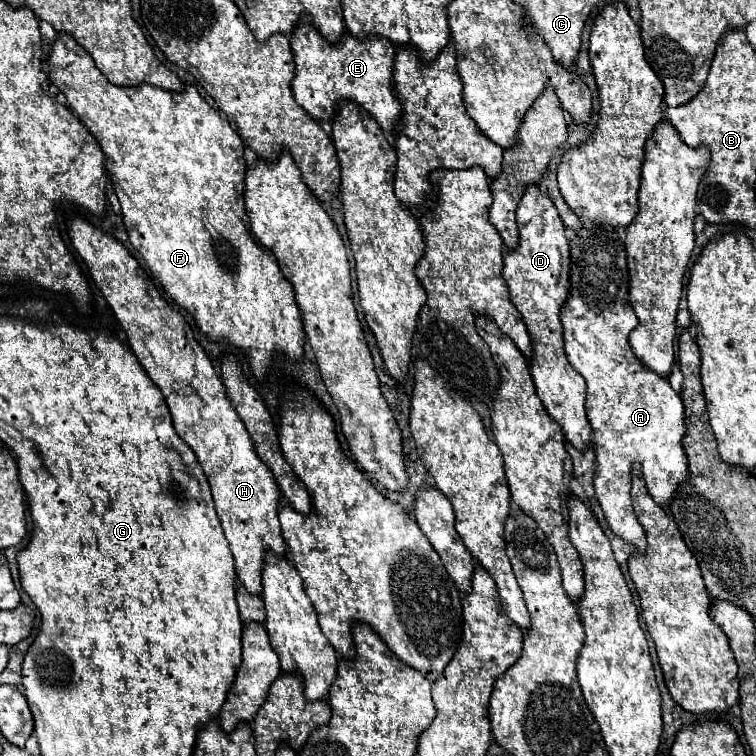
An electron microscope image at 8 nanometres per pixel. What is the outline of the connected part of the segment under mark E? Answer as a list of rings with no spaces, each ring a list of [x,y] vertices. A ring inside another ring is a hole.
[[[300,21],[290,37],[290,47],[294,53],[296,63],[296,77],[292,81],[292,93],[294,99],[314,121],[328,121],[332,123],[332,117],[338,111],[338,105],[342,101],[354,101],[362,109],[366,109],[376,123],[380,123],[380,129],[394,135],[398,131],[398,119],[402,119],[402,105],[398,103],[398,97],[394,93],[394,55],[396,47],[386,37],[368,37],[366,41],[358,41],[352,35],[344,33],[342,41],[336,45],[326,43],[322,35],[316,31],[316,27],[310,21]]]

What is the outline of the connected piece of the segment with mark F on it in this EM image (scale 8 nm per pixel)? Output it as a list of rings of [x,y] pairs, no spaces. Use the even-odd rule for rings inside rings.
[[[58,33],[48,67],[50,81],[66,95],[72,113],[102,147],[130,243],[142,255],[166,295],[194,317],[204,337],[244,351],[250,371],[260,383],[268,379],[274,355],[284,355],[294,363],[300,361],[306,343],[302,317],[296,309],[292,285],[286,283],[274,253],[262,247],[250,231],[244,211],[244,177],[248,171],[244,143],[228,119],[212,109],[194,85],[188,85],[184,93],[170,93],[154,85],[112,85],[96,69],[90,53],[66,33]]]

